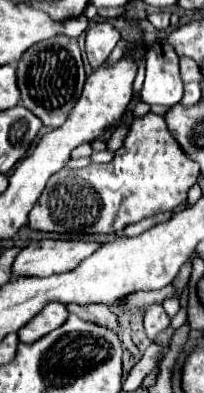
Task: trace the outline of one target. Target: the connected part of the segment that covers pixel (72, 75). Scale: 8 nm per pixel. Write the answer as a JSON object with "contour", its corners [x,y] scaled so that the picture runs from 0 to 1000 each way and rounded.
{"contour":[[[270,94],[211,109],[181,109],[142,130],[123,130],[113,150],[83,165],[93,196],[93,232],[103,262],[172,288],[211,318],[270,328],[299,323],[397,247],[407,211],[417,211],[417,176],[397,155],[397,130],[377,99],[338,94]]]}

